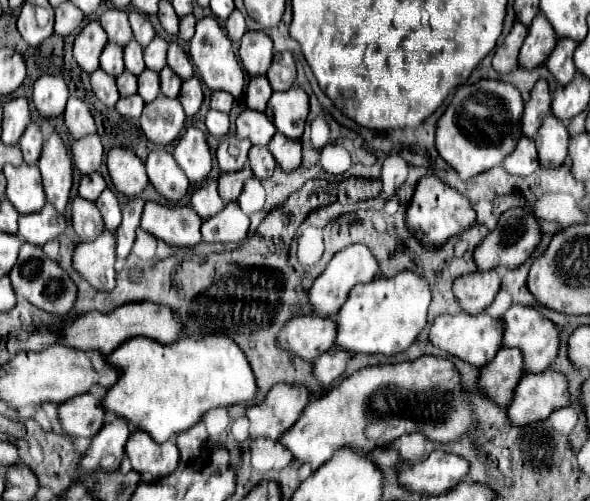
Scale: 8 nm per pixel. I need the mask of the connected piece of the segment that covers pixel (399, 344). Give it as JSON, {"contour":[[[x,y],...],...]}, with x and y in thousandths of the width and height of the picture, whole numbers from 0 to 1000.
{"contour":[[[686,539],[663,555],[639,551],[622,567],[605,567],[592,583],[592,599],[578,611],[571,651],[571,691],[595,707],[653,707],[686,703],[724,651],[724,619],[731,607],[731,575],[720,551]]]}

